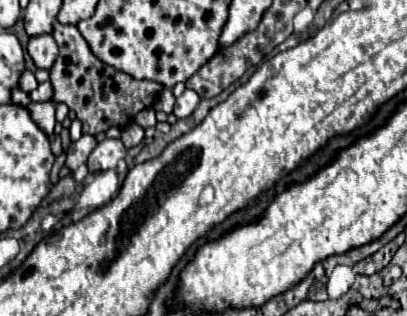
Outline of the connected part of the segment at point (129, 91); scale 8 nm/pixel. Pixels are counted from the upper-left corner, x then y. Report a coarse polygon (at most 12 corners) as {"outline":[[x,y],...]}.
{"outline":[[55,20],[53,102],[95,136],[127,124],[163,84],[97,60],[77,26]]}

